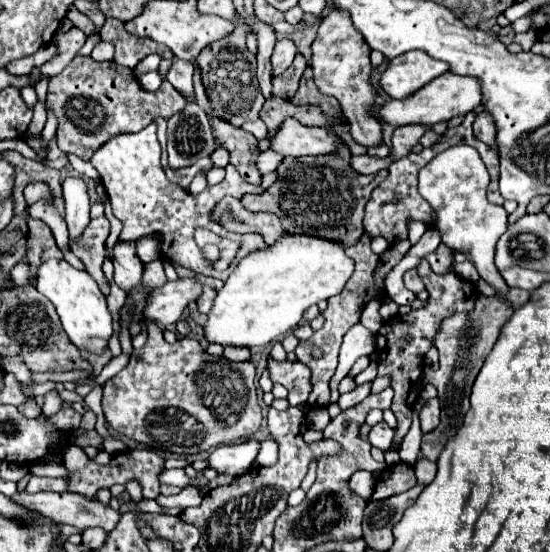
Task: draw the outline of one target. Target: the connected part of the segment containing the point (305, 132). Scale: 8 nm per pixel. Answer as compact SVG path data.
M296 118L282 122L280 132L272 140L272 150L284 156L322 156L336 152L344 142L324 128L310 128Z

